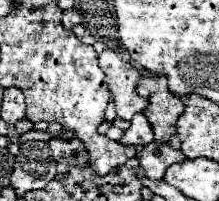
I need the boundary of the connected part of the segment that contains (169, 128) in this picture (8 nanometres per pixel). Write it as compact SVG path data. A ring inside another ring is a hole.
M161 75L143 77L137 89L151 89L149 107L143 113L153 127L155 141L169 143L169 139L177 133L175 125L179 115L183 113L183 99L169 91L167 77L161 77Z

